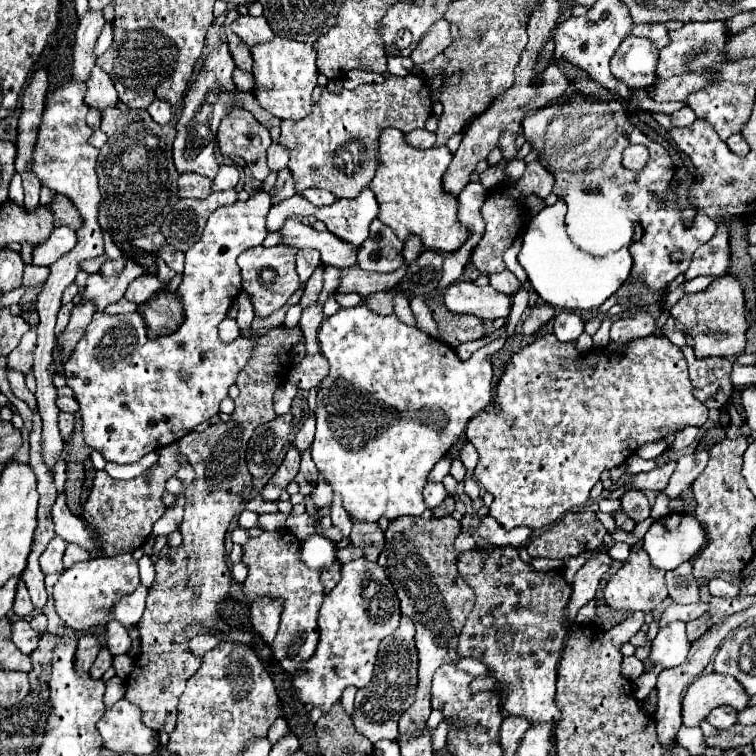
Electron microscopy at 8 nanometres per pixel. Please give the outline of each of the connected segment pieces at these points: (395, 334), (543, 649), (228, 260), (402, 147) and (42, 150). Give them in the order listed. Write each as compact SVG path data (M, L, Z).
M355 306L355 308L341 308L337 314L325 318L321 328L319 328L317 338L319 338L321 354L327 358L331 368L329 368L329 376L321 382L319 392L317 392L317 408L315 408L317 432L315 432L315 442L311 446L313 462L317 464L319 472L325 476L325 482L333 488L333 492L341 496L343 508L347 510L347 514L353 520L357 520L357 522L377 522L379 518L397 520L399 516L405 516L405 514L421 516L427 508L425 502L423 502L423 488L425 488L425 482L427 482L427 474L449 452L449 448L459 442L463 430L467 428L467 422L473 416L477 416L479 412L483 412L493 402L493 386L491 386L491 382L493 382L493 362L491 362L491 356L503 348L505 332L497 340L493 340L493 342L485 344L483 348L479 348L477 352L473 352L469 360L461 360L451 346L423 334L415 326L403 324L395 314L379 316L379 314L373 314L371 310L367 310L365 306Z
M503 546L493 550L475 550L471 554L461 554L457 558L459 576L473 588L475 606L465 620L465 626L459 634L457 654L461 658L475 658L493 672L497 680L497 692L503 698L503 708L513 718L527 718L531 724L549 722L553 726L559 724L561 712L555 704L555 678L557 678L557 662L561 658L563 642L569 634L569 624L563 622L571 586L565 582L561 570L537 572L527 562L517 556L517 548Z
M257 192L245 202L235 202L231 206L221 206L215 210L205 226L199 242L195 242L185 252L185 272L176 294L183 302L183 324L173 334L163 334L157 338L147 336L147 324L139 312L109 316L105 312L95 312L91 324L87 326L77 348L65 364L67 386L73 388L75 398L81 406L83 436L85 442L103 452L105 460L117 464L131 464L161 446L177 442L197 424L209 420L219 412L219 402L227 396L231 384L239 370L247 364L251 348L255 342L249 338L237 338L231 344L223 344L217 336L219 322L227 316L229 306L241 288L241 270L237 266L237 256L257 246L265 240L267 228L263 226L265 216L271 208L271 196L267 192Z
M387 128L381 132L379 150L381 152L379 152L377 172L371 180L371 190L375 192L375 198L379 202L379 220L385 226L389 226L401 242L405 242L409 236L419 236L423 242L423 248L427 248L427 250L443 250L443 252L459 250L463 246L463 242L469 238L469 230L459 222L459 216L457 216L459 200L443 188L443 174L451 162L449 148L443 146L443 148L417 150L405 142L401 130Z
M69 80L67 84L59 86L55 92L51 92L45 100L45 112L43 112L43 122L39 126L39 136L37 136L37 144L33 148L33 162L31 162L31 170L33 174L41 180L41 186L51 188L57 194L67 196L79 210L81 218L83 218L83 226L77 230L77 238L79 244L67 252L63 258L59 258L55 264L51 264L51 274L45 282L45 290L39 294L37 298L37 312L39 312L39 326L37 326L37 346L33 350L33 372L37 378L37 408L39 414L43 418L43 432L41 432L41 456L43 456L43 464L47 466L49 474L53 474L59 456L63 452L63 438L59 434L59 426L57 426L57 416L59 416L59 408L55 406L57 400L57 388L53 384L53 372L51 372L51 362L53 362L53 348L55 348L55 320L57 320L57 312L61 308L61 294L63 290L75 280L79 266L83 260L87 258L95 258L101 256L105 252L105 240L103 240L103 230L97 222L97 210L99 210L99 202L101 202L101 194L99 194L99 180L97 180L97 172L95 172L95 164L97 164L97 156L99 156L99 148L93 148L89 144L89 136L93 134L93 130L87 126L85 122L85 114L89 112L85 98L85 82L77 82L77 80Z

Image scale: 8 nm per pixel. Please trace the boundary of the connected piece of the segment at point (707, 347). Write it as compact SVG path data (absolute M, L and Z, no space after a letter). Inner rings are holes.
M723 274L713 278L713 282L695 294L685 294L673 308L671 316L683 324L687 334L693 340L695 358L709 358L709 356L737 356L745 348L745 300L743 290L737 278L731 274Z

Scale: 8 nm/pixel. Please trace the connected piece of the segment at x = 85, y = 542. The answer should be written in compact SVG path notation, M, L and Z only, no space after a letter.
M63 494L57 496L57 500L55 500L53 508L51 508L51 516L53 516L55 532L63 540L85 548L91 556L99 556L101 554L101 548L99 548L99 542L97 542L93 530L87 526L85 520L81 520L79 516L75 516L75 514L69 512Z

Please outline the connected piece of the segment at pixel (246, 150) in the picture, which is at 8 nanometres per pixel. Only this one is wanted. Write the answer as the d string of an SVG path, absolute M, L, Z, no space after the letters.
M233 108L229 114L225 114L217 132L217 142L223 156L241 156L247 162L251 174L260 182L265 182L270 172L267 148L271 146L271 136L251 112Z

